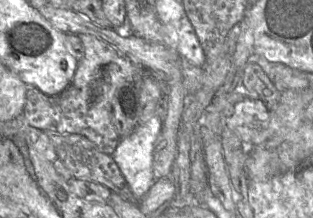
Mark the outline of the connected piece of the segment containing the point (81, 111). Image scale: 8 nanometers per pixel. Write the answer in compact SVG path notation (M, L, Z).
M80 34L79 37L85 53L69 86L60 94L50 96L36 87L28 87L21 115L30 126L47 133L85 136L101 152L111 155L121 141L113 124L112 95L125 83L141 77L144 68L94 35Z

